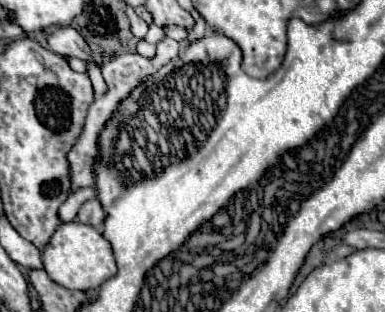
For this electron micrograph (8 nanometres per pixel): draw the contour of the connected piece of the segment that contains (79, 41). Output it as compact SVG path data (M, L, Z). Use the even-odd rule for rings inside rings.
M56 27L48 33L48 49L62 57L78 57L82 61L90 59L92 51L74 27Z

